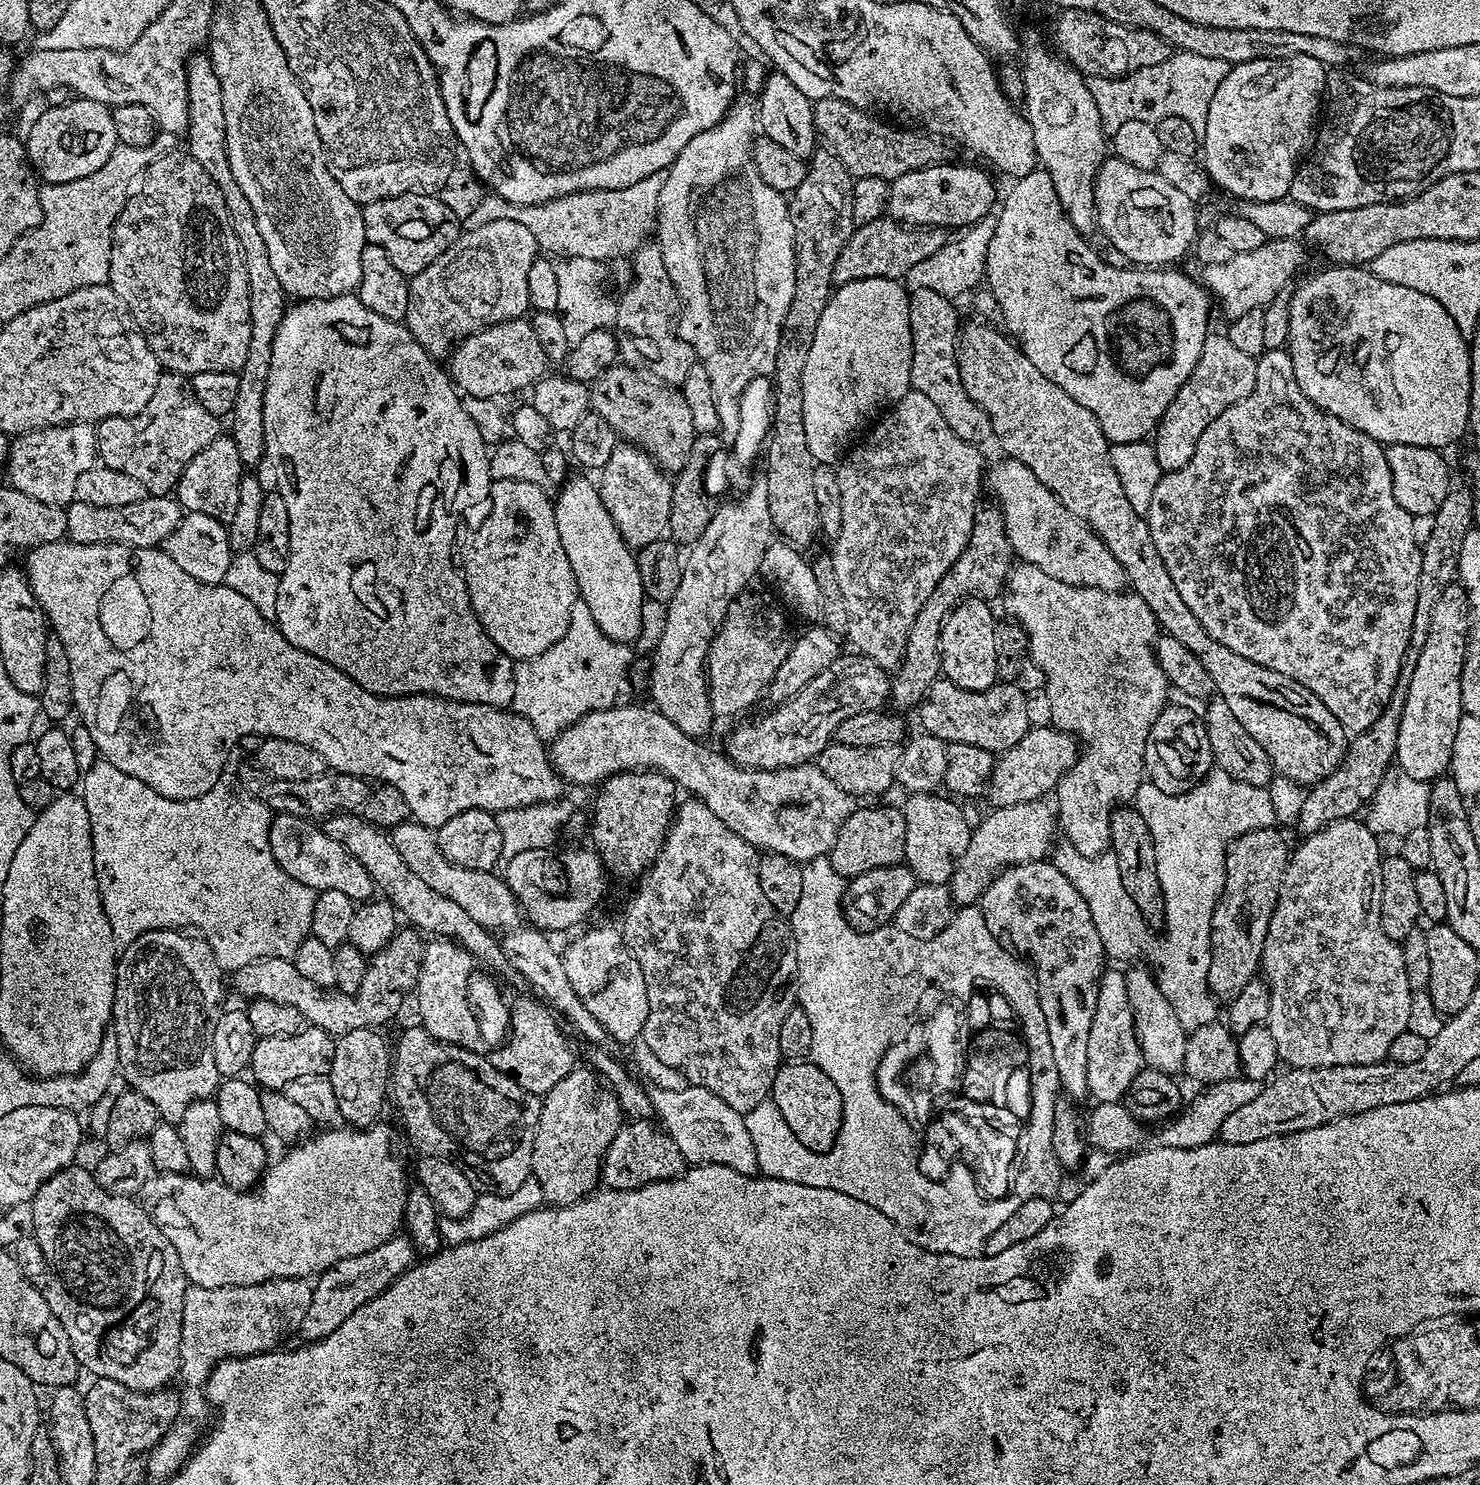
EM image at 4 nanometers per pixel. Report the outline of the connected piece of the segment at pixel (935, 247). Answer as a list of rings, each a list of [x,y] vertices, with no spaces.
[[[881,218],[869,224],[853,227],[846,246],[842,246],[842,250],[838,254],[838,262],[834,264],[832,283],[839,286],[864,278],[886,278],[887,280],[903,281],[908,272],[914,270],[914,266],[918,266],[918,262],[922,262],[922,258],[930,258],[930,254],[944,251],[949,243],[948,236],[949,233],[943,228],[912,227],[891,218]]]

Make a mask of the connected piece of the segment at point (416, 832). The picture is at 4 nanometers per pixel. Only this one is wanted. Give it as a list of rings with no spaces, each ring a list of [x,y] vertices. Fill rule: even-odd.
[[[399,824],[391,829],[390,835],[393,846],[398,850],[398,854],[402,854],[406,866],[410,866],[410,870],[414,870],[414,874],[418,874],[418,878],[423,878],[433,890],[438,890],[438,894],[458,902],[458,906],[462,906],[462,910],[467,910],[474,922],[489,930],[511,930],[521,923],[520,903],[516,901],[516,895],[510,890],[503,875],[495,871],[470,870],[451,864],[438,846],[435,831],[421,824]]]

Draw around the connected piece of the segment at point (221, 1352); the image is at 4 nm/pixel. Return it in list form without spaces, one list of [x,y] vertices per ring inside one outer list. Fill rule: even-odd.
[[[267,1280],[250,1286],[207,1288],[189,1284],[182,1310],[179,1383],[203,1389],[216,1365],[229,1358],[271,1352],[287,1332],[295,1333],[310,1306],[312,1284],[302,1280]]]

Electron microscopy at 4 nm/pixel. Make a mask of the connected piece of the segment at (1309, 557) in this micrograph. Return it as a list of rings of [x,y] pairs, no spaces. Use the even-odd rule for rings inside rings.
[[[1273,348],[1257,359],[1251,394],[1242,398],[1242,402],[1222,410],[1222,414],[1202,430],[1194,458],[1190,458],[1186,466],[1161,475],[1154,488],[1154,498],[1150,498],[1146,517],[1150,538],[1154,538],[1162,562],[1170,578],[1174,578],[1174,587],[1178,594],[1182,594],[1182,602],[1190,606],[1194,618],[1202,622],[1206,634],[1230,646],[1234,654],[1242,654],[1242,658],[1250,658],[1250,662],[1258,662],[1258,666],[1278,670],[1278,674],[1302,682],[1302,686],[1315,694],[1322,706],[1326,706],[1326,710],[1330,710],[1330,714],[1334,714],[1334,718],[1338,718],[1344,729],[1352,734],[1364,732],[1378,722],[1392,700],[1392,693],[1397,691],[1399,684],[1396,683],[1402,680],[1414,612],[1418,606],[1418,574],[1422,574],[1422,546],[1414,542],[1412,515],[1402,510],[1398,498],[1394,498],[1384,449],[1385,445],[1362,434],[1362,430],[1354,430],[1354,426],[1334,418],[1329,412],[1323,412],[1313,400],[1306,398],[1294,378],[1292,357],[1284,348]]]

